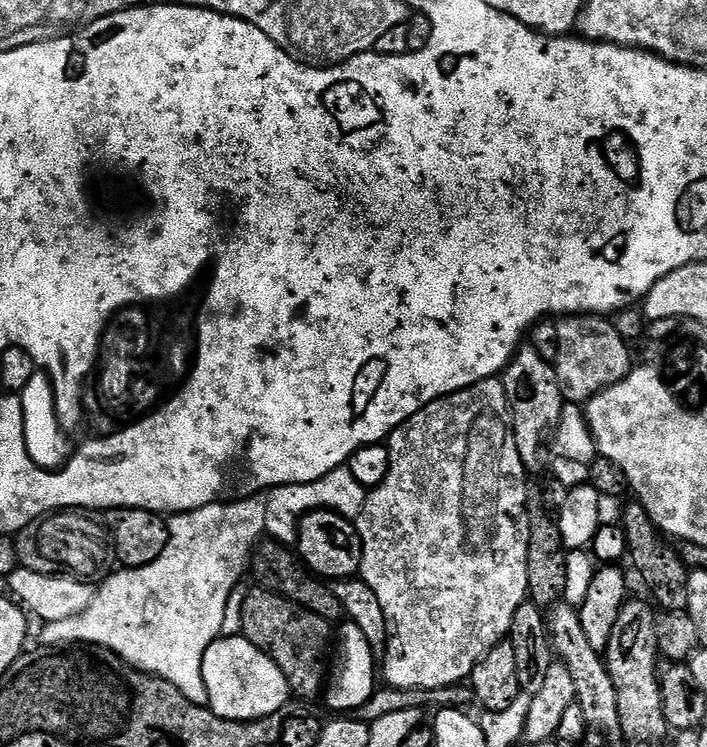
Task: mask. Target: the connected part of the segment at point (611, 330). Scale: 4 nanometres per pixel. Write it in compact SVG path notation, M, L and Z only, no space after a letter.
M569 314L557 323L560 325L556 328L557 348L556 356L554 355L554 367L558 374L560 393L564 396L565 401L579 406L583 405L602 390L622 382L622 378L628 376L630 371L630 363L628 364L629 341L624 339L619 327L613 321L611 324L608 320L611 319L600 314Z

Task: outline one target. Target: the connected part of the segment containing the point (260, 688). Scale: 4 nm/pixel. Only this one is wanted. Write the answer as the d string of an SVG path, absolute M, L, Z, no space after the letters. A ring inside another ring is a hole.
M225 635L215 640L202 658L202 678L206 682L207 707L218 718L227 720L257 720L279 712L290 700L286 674L258 646L245 640L243 635Z

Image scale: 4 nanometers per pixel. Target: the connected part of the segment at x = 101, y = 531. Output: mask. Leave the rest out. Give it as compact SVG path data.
M57 510L31 520L14 536L19 567L47 576L74 576L85 582L95 581L95 576L103 577L109 571L110 537L101 521L99 524L88 516L91 515L76 510Z

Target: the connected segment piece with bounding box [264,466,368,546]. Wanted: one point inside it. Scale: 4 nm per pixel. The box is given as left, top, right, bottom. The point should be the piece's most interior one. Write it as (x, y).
(339, 491)

